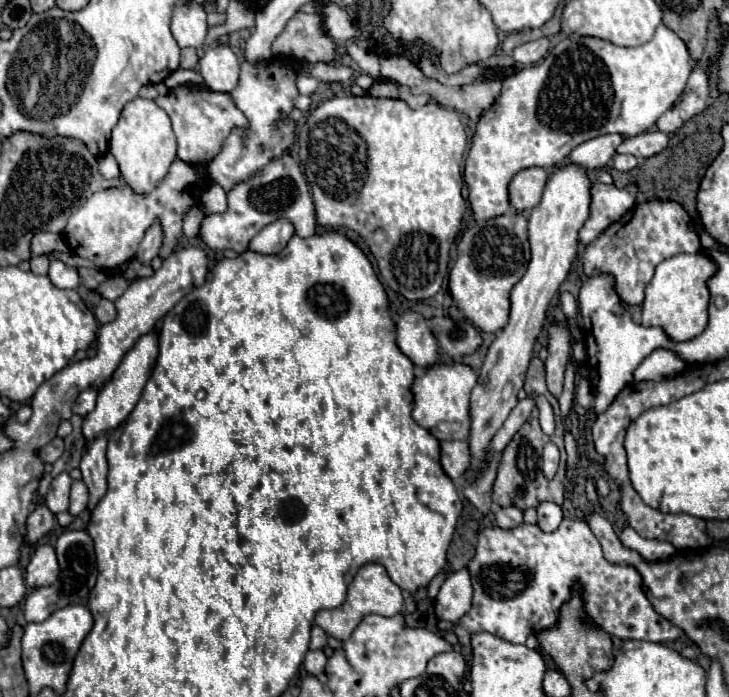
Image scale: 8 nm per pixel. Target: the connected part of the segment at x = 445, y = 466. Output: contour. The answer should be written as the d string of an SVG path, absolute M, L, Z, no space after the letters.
M440 442L440 464L446 476L452 480L460 478L468 464L472 464L472 456L468 456L468 442Z

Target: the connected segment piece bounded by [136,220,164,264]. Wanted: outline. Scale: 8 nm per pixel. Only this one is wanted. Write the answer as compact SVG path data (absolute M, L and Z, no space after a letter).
M156 220L156 222L146 230L146 236L144 236L144 240L140 242L140 248L138 248L136 258L142 260L144 264L150 264L150 260L152 260L154 256L158 256L158 252L160 252L160 248L162 248L162 236L164 236L162 226L160 226L160 222Z

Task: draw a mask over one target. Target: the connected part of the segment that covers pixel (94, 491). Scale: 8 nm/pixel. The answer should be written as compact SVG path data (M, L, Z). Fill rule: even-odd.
M96 438L86 454L82 456L80 470L82 470L82 480L88 486L90 500L88 500L88 510L92 512L98 500L106 494L106 474L108 474L108 464L106 464L106 442L108 438Z

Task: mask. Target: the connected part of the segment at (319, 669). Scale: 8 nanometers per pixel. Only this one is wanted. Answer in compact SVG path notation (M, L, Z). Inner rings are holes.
M310 650L310 652L306 654L306 658L304 658L304 668L306 668L310 674L318 676L318 674L324 672L326 662L328 662L328 660L326 660L326 656L324 656L322 650Z

